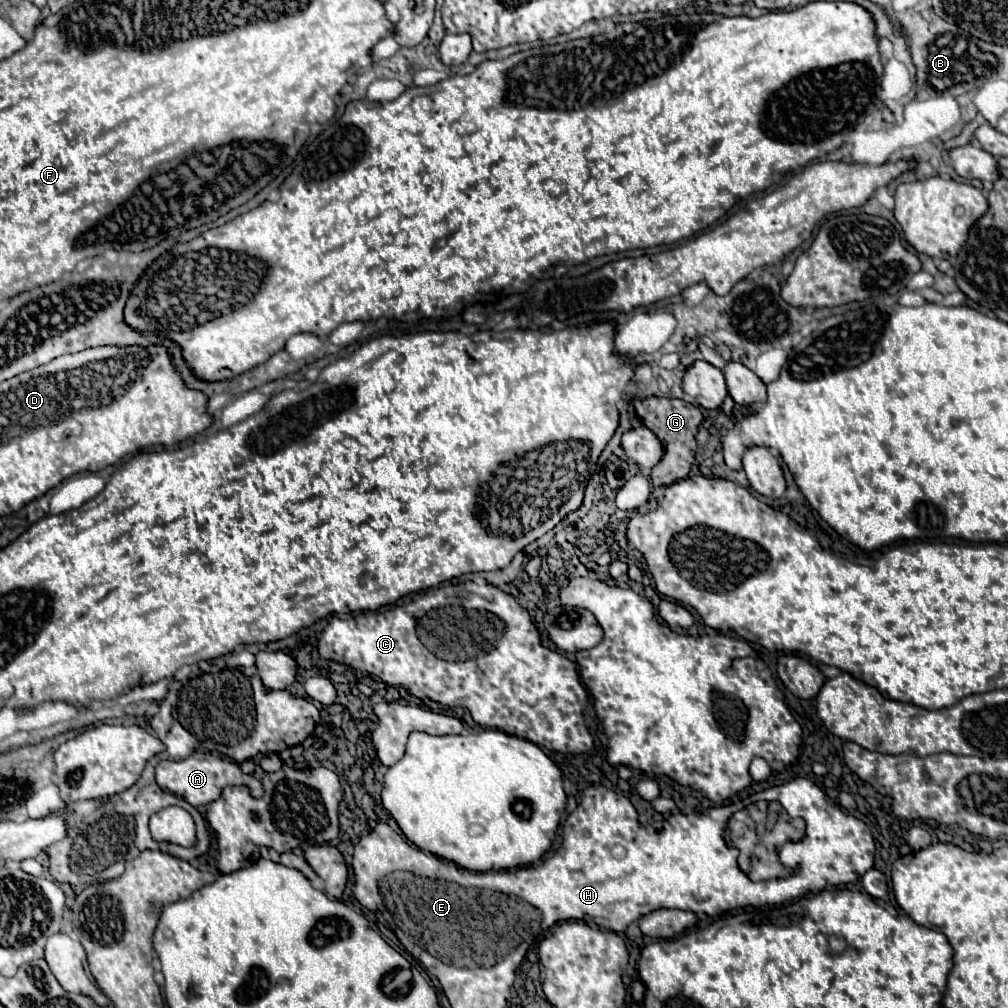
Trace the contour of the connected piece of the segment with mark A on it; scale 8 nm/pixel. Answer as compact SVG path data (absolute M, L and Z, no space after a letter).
M194 752L186 760L180 760L180 762L164 760L164 762L160 762L156 766L156 782L158 782L158 786L162 790L168 790L168 792L184 798L192 806L206 806L206 804L214 802L216 798L220 798L220 792L222 792L224 786L228 786L228 784L250 784L250 777L254 776L244 774L236 762L230 762L230 760L220 758L220 756L214 756L214 754L204 754L204 752Z

